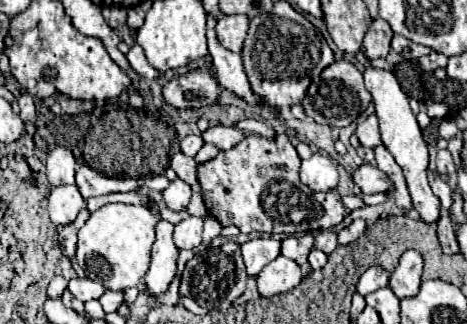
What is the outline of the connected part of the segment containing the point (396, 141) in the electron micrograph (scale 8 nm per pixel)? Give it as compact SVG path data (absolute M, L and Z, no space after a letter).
M365 69L365 85L369 89L369 93L373 95L373 103L375 103L375 113L379 117L379 127L381 127L381 139L383 145L389 149L389 153L395 157L395 161L401 165L405 179L407 179L407 187L413 199L413 207L417 209L417 213L421 215L421 221L425 223L437 223L439 219L439 211L441 211L441 201L437 199L437 195L431 191L429 181L427 181L427 165L429 165L429 155L427 155L427 143L423 141L421 129L417 125L415 115L411 113L409 107L409 99L407 95L401 91L399 81L395 79L395 75L391 71L385 69Z

